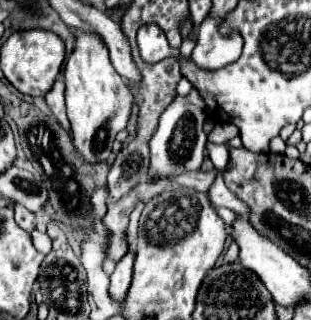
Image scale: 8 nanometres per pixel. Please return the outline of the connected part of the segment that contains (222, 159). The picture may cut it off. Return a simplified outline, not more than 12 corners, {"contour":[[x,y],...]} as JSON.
{"contour":[[207,143],[209,159],[215,169],[223,169],[229,161],[227,145]]}

